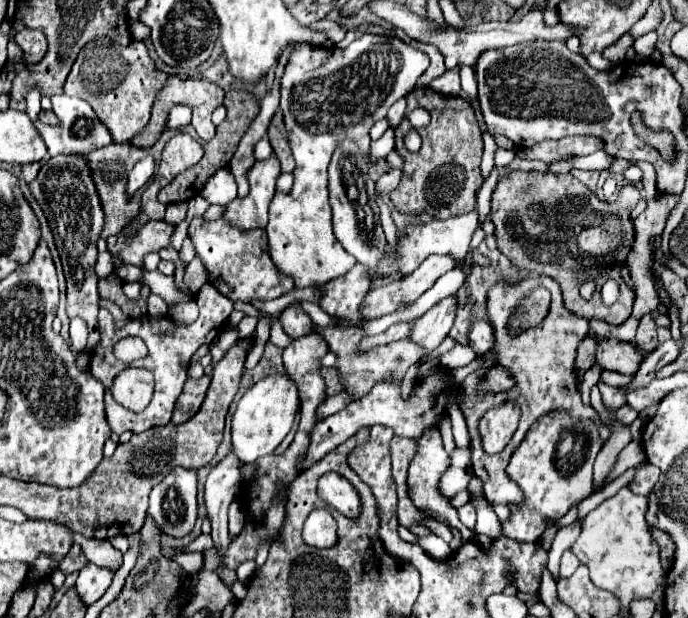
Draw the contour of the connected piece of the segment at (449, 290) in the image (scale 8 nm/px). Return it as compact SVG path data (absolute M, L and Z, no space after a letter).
M450 270L446 272L440 280L436 280L436 284L424 292L412 306L404 308L402 312L392 312L386 314L378 320L366 320L366 326L362 328L364 332L384 332L388 326L398 324L398 322L412 322L418 320L426 310L430 310L434 304L438 304L440 300L452 296L458 288L462 288L466 282L466 274L464 270Z

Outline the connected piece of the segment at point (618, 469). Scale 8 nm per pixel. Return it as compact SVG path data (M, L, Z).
M630 442L630 444L618 454L616 464L614 464L614 472L610 472L610 474L606 476L603 487L607 486L614 478L622 476L628 468L634 468L634 466L642 464L644 460L646 460L646 456L644 456L642 444L640 444L640 442Z

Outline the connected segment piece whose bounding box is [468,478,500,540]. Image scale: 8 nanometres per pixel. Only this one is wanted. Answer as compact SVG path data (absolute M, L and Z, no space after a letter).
M472 478L468 488L472 490L472 504L476 504L476 508L478 508L478 522L476 522L474 530L472 530L474 536L488 534L490 538L496 540L500 536L500 522L498 522L496 514L492 512L492 508L488 506L488 502L484 500L484 496L480 492L480 480Z

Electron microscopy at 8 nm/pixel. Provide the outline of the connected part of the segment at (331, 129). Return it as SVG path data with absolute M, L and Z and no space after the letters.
M364 34L356 38L348 48L338 46L312 46L312 44L296 44L292 50L284 74L280 76L280 108L284 114L284 124L288 130L288 142L296 160L294 168L294 184L292 190L282 194L278 192L270 204L270 222L266 226L268 242L270 242L270 256L280 272L294 278L296 288L318 286L326 284L328 280L348 272L356 260L348 256L342 244L336 240L332 232L332 212L328 204L328 160L332 156L332 148L336 148L336 140L356 140L364 154L370 152L370 136L368 130L374 122L382 120L388 108L402 96L406 96L414 86L418 76L422 76L428 68L430 60L422 50L416 50L404 44L396 36L376 36Z

